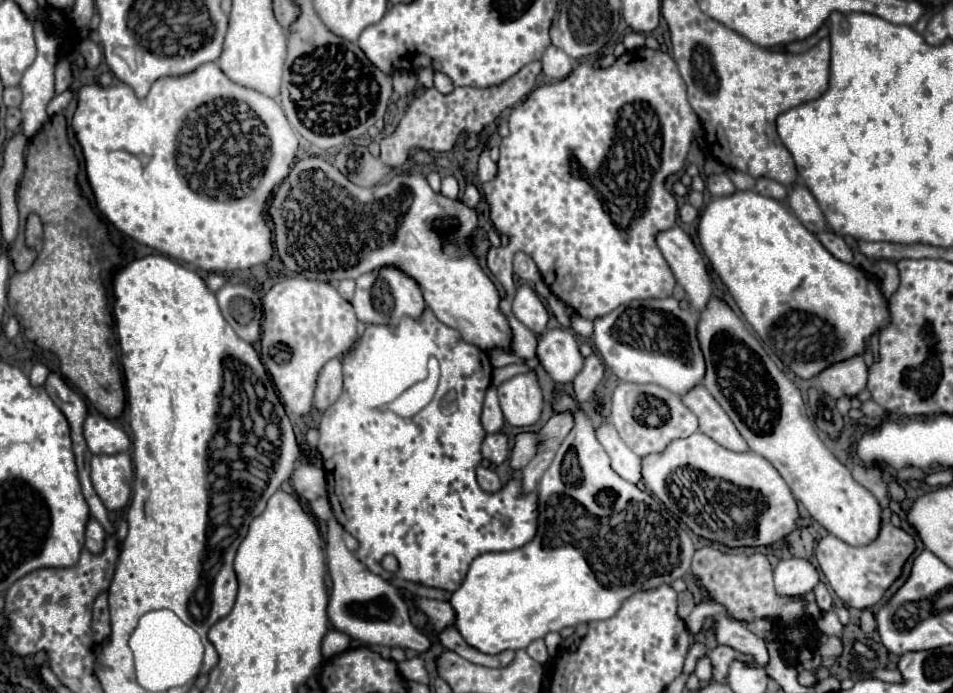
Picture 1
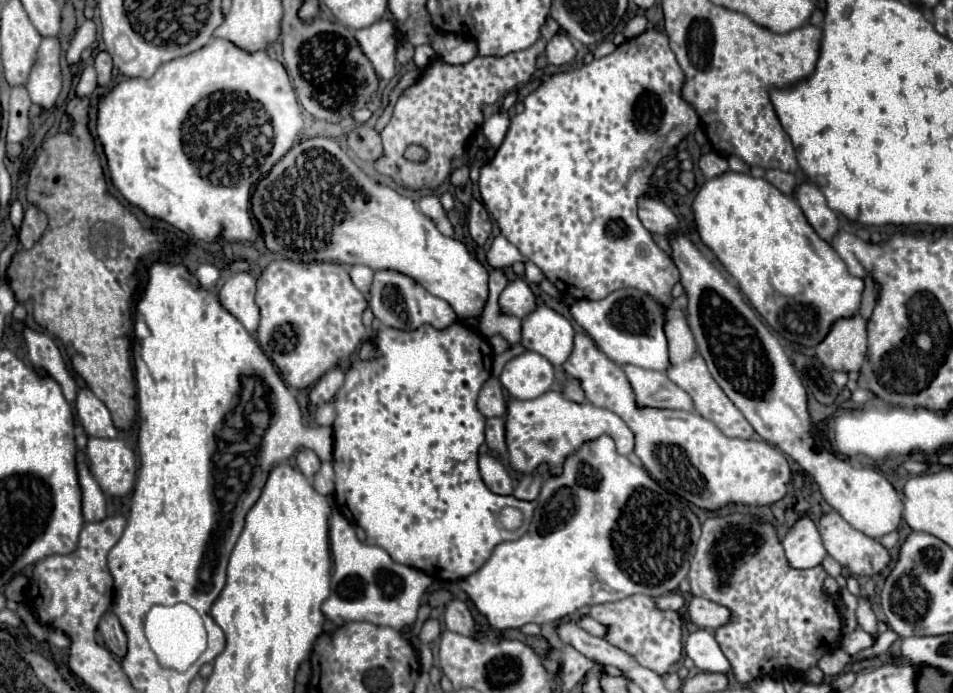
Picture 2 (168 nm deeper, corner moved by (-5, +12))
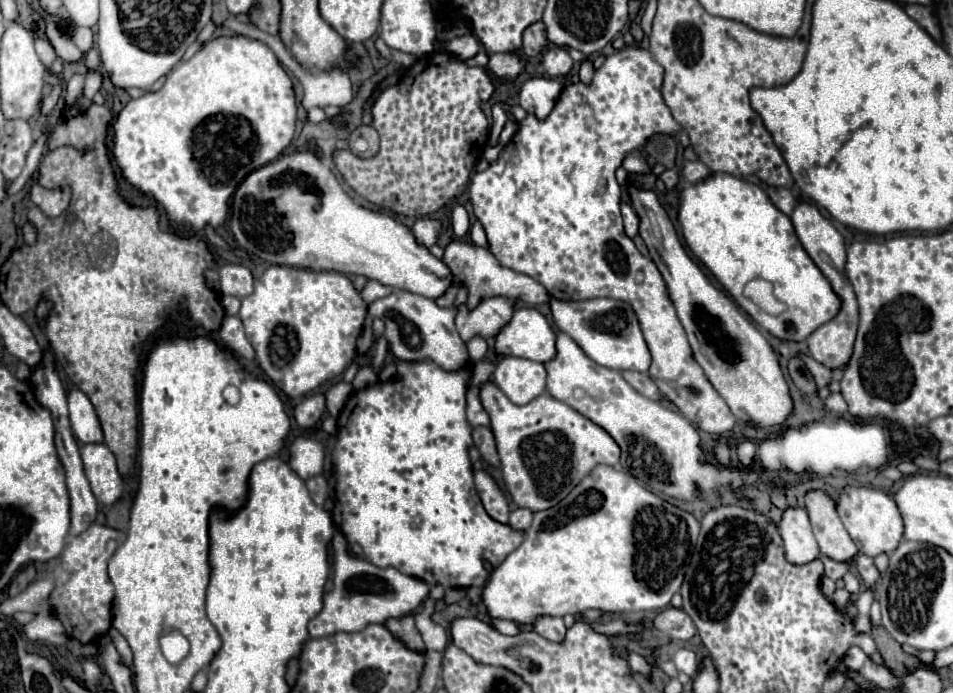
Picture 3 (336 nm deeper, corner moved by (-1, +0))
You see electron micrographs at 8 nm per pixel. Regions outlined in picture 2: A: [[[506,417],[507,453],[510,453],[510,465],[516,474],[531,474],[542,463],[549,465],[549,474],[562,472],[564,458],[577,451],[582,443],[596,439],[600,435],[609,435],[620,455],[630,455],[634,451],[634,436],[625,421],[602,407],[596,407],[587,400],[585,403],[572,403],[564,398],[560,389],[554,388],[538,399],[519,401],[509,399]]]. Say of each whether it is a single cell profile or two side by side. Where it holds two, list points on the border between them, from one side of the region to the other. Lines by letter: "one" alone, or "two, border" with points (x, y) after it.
A: one

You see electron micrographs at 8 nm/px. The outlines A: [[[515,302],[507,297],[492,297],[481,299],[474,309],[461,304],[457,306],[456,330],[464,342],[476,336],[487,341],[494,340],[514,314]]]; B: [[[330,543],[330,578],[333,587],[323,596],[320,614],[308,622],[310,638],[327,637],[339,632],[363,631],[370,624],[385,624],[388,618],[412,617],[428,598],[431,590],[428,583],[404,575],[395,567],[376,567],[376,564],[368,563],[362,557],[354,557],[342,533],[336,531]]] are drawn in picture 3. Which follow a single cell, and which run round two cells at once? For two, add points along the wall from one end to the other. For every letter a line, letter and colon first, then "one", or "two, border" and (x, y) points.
A: one
B: one

